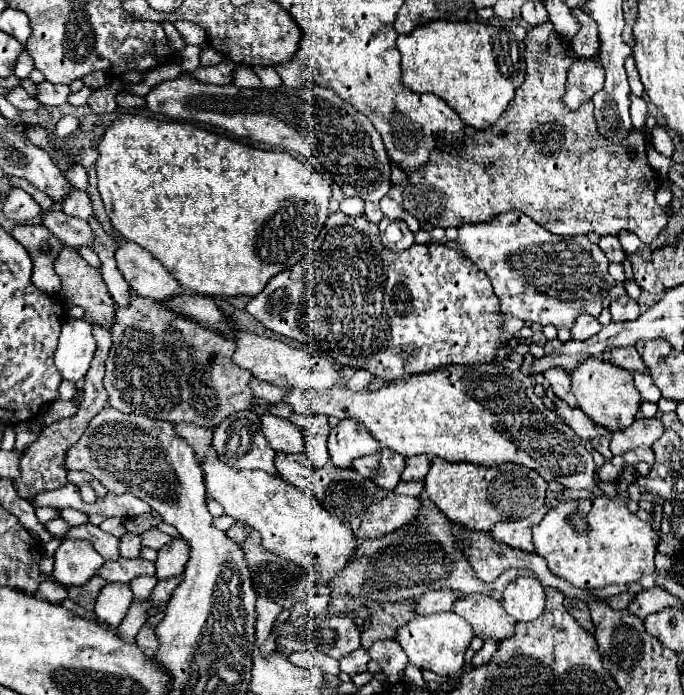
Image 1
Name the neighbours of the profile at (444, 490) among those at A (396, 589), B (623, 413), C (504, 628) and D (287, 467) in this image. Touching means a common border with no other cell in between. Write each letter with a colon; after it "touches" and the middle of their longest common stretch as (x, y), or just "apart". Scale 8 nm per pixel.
A: touches (443, 514)
B: apart
C: apart
D: apart

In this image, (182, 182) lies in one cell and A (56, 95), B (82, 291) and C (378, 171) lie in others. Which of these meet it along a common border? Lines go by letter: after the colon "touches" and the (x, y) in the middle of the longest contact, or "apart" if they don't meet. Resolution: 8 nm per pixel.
A: apart
B: apart
C: touches (180, 121)

